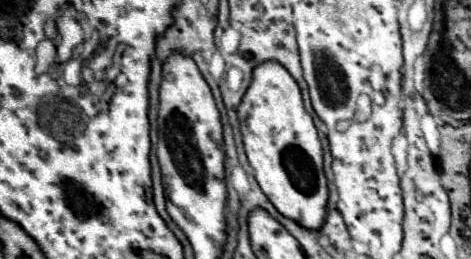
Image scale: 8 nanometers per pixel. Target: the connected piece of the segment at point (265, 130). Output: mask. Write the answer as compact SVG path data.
M266 61L254 69L254 79L238 107L238 117L244 149L264 195L280 215L308 231L320 231L328 213L322 145L312 117L304 111L296 81L280 63Z

